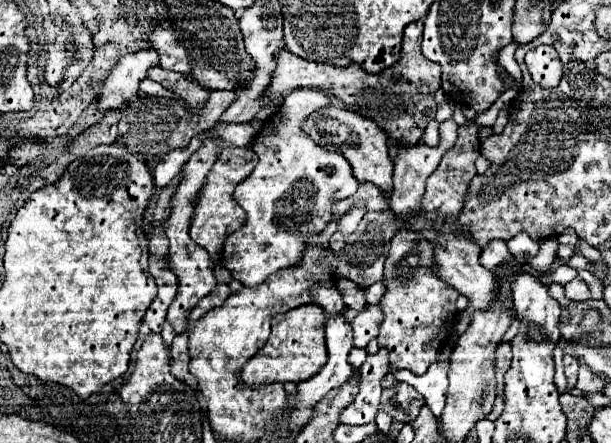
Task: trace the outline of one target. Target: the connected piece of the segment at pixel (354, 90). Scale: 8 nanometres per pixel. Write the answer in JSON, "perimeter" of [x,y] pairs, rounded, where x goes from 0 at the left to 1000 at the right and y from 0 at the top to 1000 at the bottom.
{"perimeter":[[[678,47],[664,56],[655,138],[642,156],[632,156],[619,169],[602,169],[599,160],[592,160],[589,147],[570,147],[556,156],[547,147],[511,142],[488,129],[484,196],[540,210],[547,223],[560,228],[570,246],[609,269],[622,291],[628,291],[642,327],[674,332],[687,318],[697,282],[714,260],[710,210],[720,201],[720,165],[723,165],[717,142],[700,138],[691,124],[687,88],[691,88],[691,47]]]}

